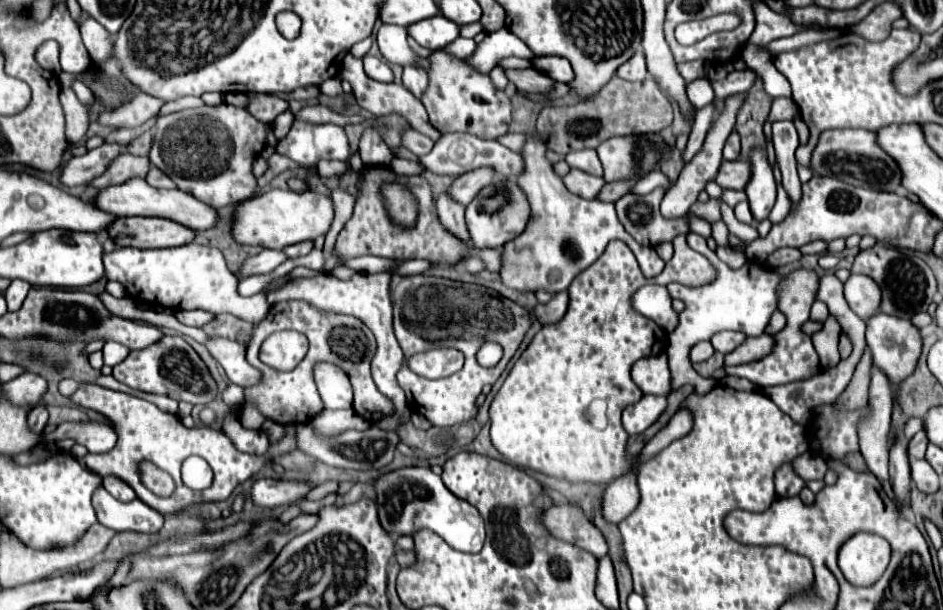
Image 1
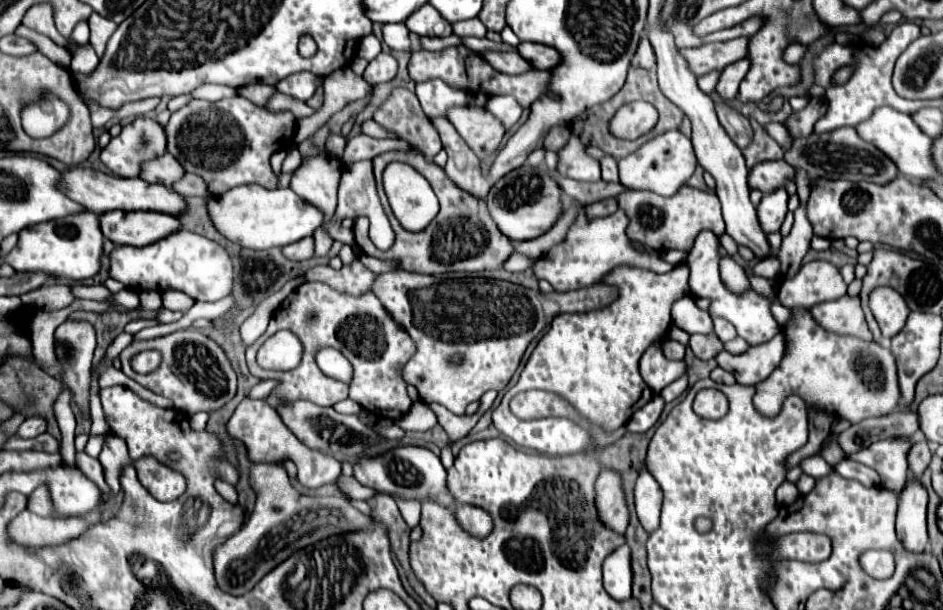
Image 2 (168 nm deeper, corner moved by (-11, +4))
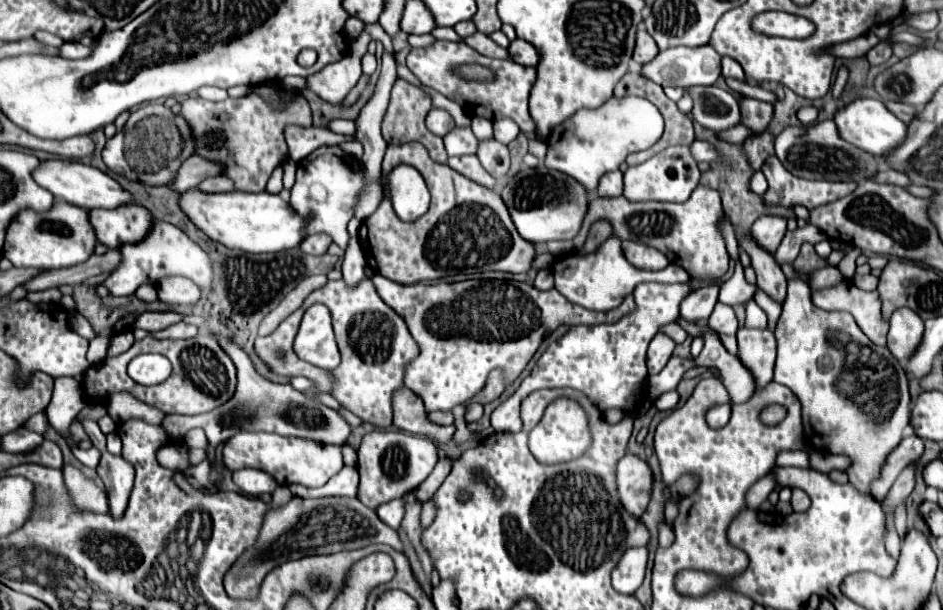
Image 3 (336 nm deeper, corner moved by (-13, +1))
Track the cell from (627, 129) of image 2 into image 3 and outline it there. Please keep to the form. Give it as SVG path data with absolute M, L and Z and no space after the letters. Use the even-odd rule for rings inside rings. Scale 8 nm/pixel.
M609 97L607 103L603 103L597 109L579 109L573 117L569 117L567 121L563 121L563 125L557 125L551 135L547 137L547 155L545 155L545 167L549 169L557 169L561 173L567 173L571 177L575 177L579 183L583 183L587 187L589 193L595 193L599 179L603 177L603 173L611 173L615 169L619 169L619 165L625 161L625 157L629 153L635 151L643 151L647 147L651 147L653 143L659 141L659 137L663 135L663 117L659 113L659 109L643 99L643 97Z

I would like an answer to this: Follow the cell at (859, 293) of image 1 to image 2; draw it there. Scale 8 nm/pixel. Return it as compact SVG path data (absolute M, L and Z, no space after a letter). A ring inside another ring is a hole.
M887 286L871 290L869 308L885 338L895 336L905 326L905 320L909 314L909 308L901 298L901 294L897 294L897 290Z

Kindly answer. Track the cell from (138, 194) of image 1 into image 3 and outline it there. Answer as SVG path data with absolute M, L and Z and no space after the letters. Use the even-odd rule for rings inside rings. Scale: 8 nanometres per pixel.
M49 159L49 161L41 161L39 167L31 173L35 183L41 185L43 189L51 191L55 199L63 199L71 205L77 205L85 211L91 209L115 209L123 203L131 201L131 193L123 191L121 185L111 179L109 175L105 175L103 171L91 167L91 165L83 165L81 161L75 159Z

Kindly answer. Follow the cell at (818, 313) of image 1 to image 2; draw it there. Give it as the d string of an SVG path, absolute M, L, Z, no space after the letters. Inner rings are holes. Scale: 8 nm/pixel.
M841 296L831 302L821 302L811 308L811 316L827 332L835 332L841 336L855 336L867 342L871 340L871 332L867 328L857 296L855 298Z

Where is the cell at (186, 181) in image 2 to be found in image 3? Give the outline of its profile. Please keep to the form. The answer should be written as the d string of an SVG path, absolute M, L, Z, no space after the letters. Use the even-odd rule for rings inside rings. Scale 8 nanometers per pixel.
M219 175L205 179L197 189L203 189L205 193L223 193L223 191L233 191L235 185L231 185L231 179L227 175Z

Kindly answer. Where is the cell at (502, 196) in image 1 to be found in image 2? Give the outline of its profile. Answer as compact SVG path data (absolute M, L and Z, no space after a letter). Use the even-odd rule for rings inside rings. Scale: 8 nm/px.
M523 164L521 168L513 170L511 174L505 174L487 194L485 198L489 206L489 214L493 222L497 222L497 228L501 234L505 234L511 240L531 240L541 234L545 234L557 220L557 216L563 212L561 204L561 190L557 182L543 170L529 164Z

